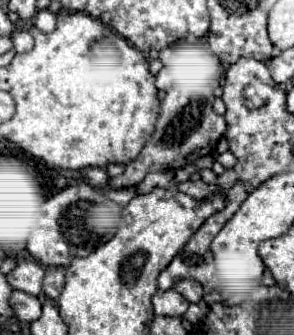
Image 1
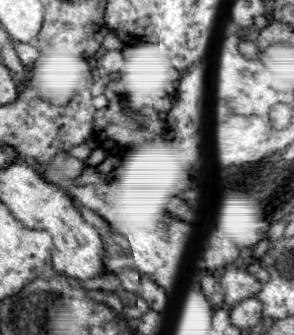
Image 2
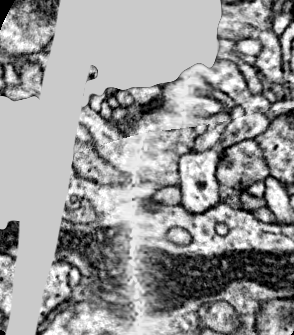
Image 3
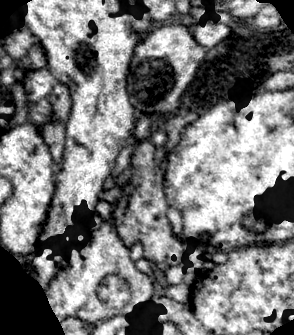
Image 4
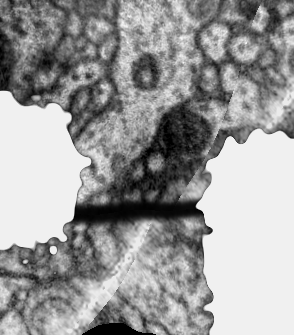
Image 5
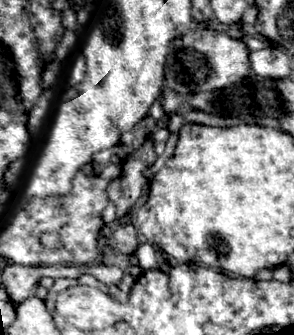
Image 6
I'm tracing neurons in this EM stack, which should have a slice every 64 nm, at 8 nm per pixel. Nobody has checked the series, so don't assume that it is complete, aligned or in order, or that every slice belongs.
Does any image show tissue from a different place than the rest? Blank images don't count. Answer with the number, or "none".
3

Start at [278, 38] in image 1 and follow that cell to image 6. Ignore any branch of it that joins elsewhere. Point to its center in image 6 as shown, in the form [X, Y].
[30, 334]

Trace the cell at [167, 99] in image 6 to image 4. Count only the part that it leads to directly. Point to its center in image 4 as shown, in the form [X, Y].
[142, 129]

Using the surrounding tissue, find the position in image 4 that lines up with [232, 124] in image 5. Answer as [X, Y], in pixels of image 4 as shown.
[184, 72]

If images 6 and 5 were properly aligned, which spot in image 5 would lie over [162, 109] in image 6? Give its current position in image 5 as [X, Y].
[150, 164]

